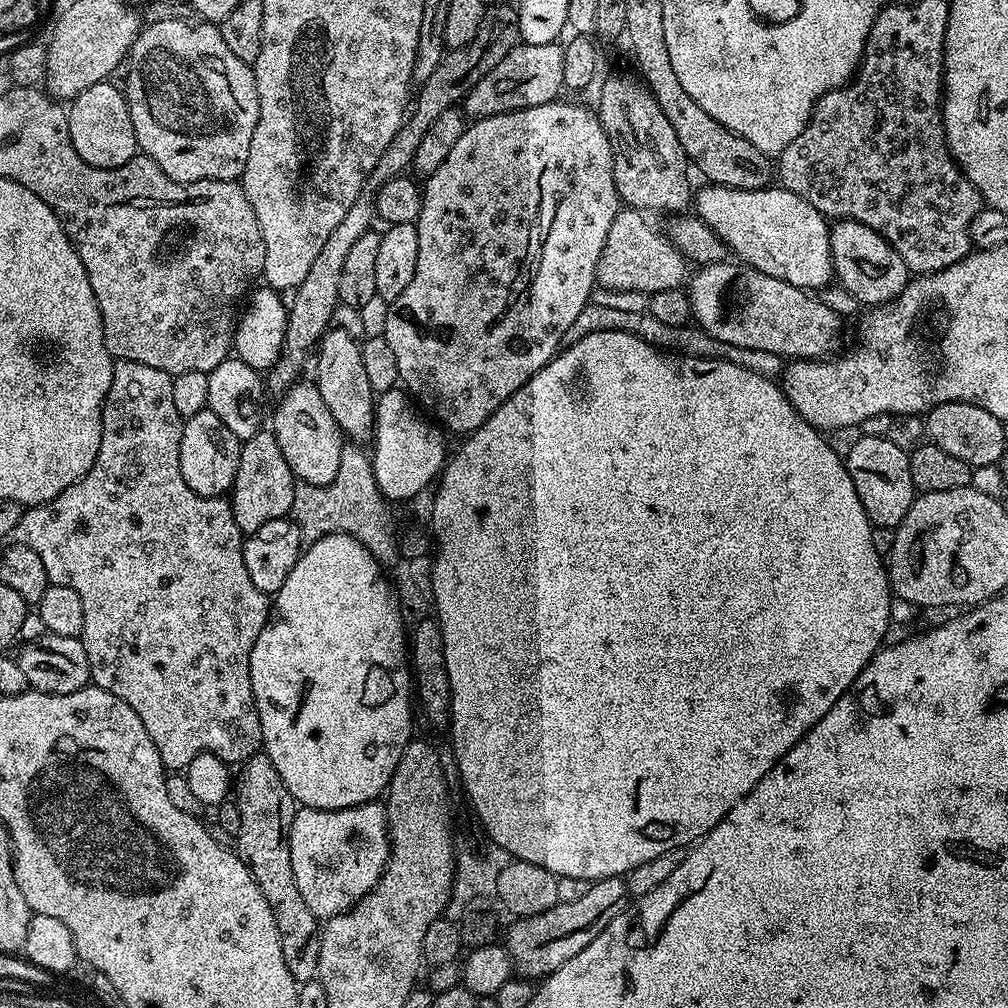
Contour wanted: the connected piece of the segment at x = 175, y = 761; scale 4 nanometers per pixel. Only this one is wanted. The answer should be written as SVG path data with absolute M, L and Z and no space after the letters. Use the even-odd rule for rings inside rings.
M118 360L113 363L110 390L106 394L102 410L102 446L98 446L98 458L94 458L94 466L90 466L90 470L82 478L78 478L74 486L66 486L66 490L62 490L62 494L58 494L50 502L25 507L15 530L14 540L15 543L30 546L30 550L34 550L38 558L42 558L49 584L70 586L70 590L74 590L74 594L82 598L82 630L79 637L86 650L91 683L114 694L114 698L122 698L122 702L126 702L126 706L130 706L130 710L134 710L134 714L142 718L142 726L146 726L146 734L150 734L154 746L158 746L158 754L165 769L184 770L200 752L216 755L229 766L239 766L251 756L257 755L264 742L252 693L250 654L254 650L254 642L258 642L258 634L262 634L269 622L270 596L254 586L250 573L246 570L246 536L240 531L238 522L234 522L231 499L194 494L194 490L186 486L186 478L182 478L180 443L184 426L178 409L174 406L172 377L169 372L154 370L154 366L142 366L142 362Z

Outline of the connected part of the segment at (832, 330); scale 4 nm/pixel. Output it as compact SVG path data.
M743 262L697 267L687 281L686 291L692 307L692 320L714 338L730 342L731 345L748 347L750 350L772 351L780 357L792 360L819 360L827 357L833 351L831 348L840 340L840 316L830 305L815 300L812 297L815 295L803 288L790 286L790 282L782 282L782 278L770 278L770 274L762 274L762 270Z

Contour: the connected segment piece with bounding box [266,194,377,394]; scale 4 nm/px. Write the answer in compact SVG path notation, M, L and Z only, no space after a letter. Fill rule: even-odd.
M361 194L346 210L342 222L334 226L330 238L326 238L322 251L314 258L310 270L306 270L306 278L291 293L290 303L287 305L288 321L286 322L286 338L280 351L278 362L266 372L266 388L269 393L283 394L289 387L301 379L300 371L304 363L309 363L310 353L319 345L320 339L333 323L336 310L340 304L338 282L342 279L342 265L346 262L346 253L373 227L372 220L377 219L376 201L371 195Z

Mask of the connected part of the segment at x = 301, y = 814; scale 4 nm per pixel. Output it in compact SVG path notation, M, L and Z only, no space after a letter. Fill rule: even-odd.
M380 802L338 810L300 806L290 826L290 866L294 866L294 882L298 882L298 891L302 893L306 906L310 906L321 921L350 911L378 883L388 865L389 851L388 813Z

